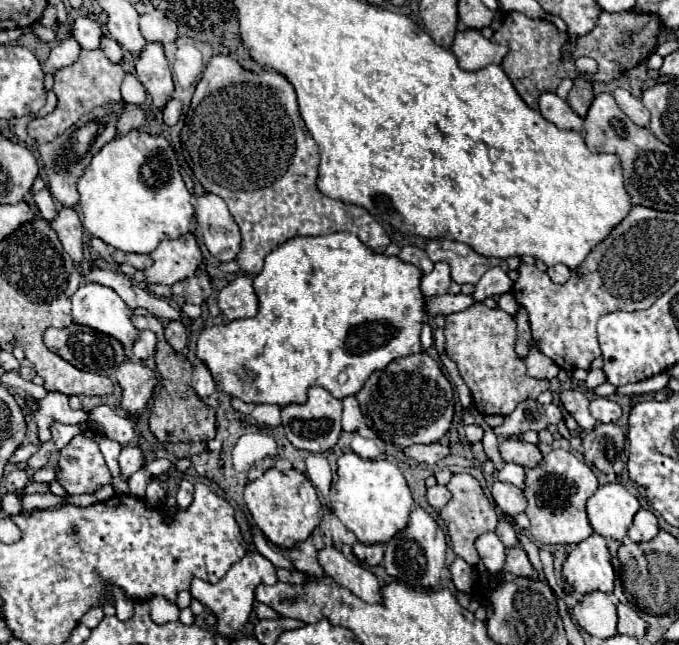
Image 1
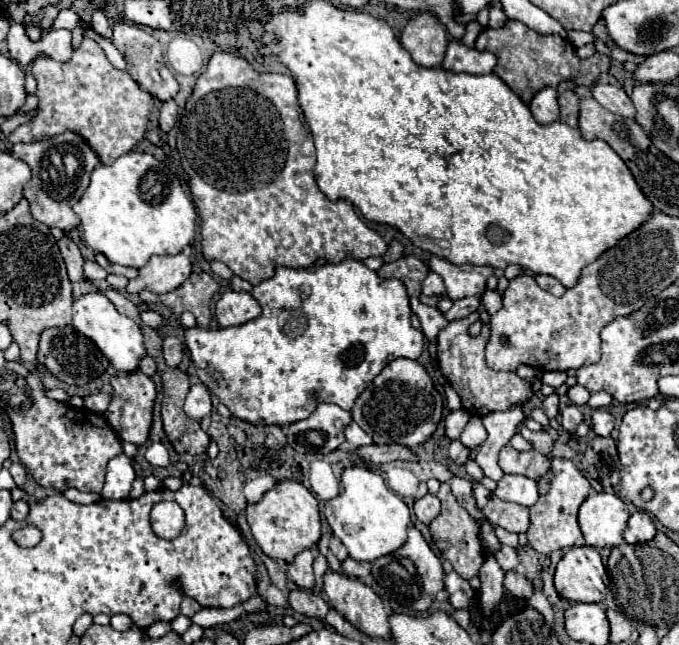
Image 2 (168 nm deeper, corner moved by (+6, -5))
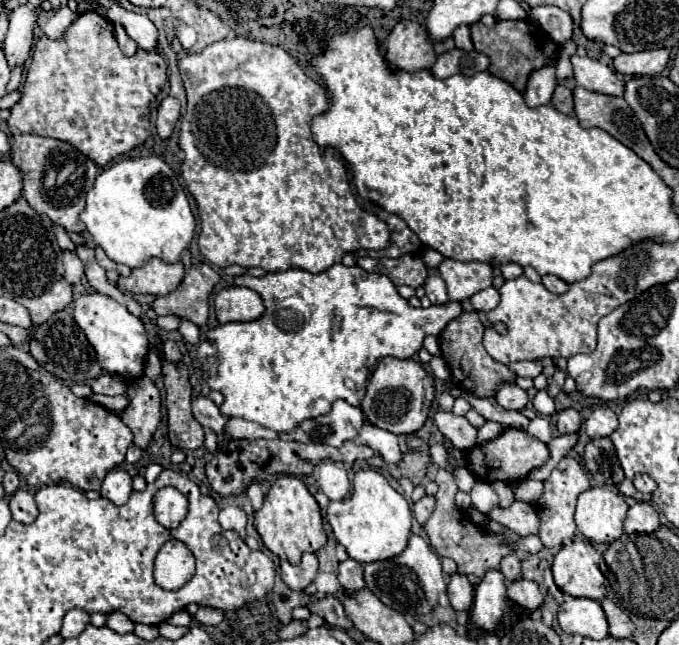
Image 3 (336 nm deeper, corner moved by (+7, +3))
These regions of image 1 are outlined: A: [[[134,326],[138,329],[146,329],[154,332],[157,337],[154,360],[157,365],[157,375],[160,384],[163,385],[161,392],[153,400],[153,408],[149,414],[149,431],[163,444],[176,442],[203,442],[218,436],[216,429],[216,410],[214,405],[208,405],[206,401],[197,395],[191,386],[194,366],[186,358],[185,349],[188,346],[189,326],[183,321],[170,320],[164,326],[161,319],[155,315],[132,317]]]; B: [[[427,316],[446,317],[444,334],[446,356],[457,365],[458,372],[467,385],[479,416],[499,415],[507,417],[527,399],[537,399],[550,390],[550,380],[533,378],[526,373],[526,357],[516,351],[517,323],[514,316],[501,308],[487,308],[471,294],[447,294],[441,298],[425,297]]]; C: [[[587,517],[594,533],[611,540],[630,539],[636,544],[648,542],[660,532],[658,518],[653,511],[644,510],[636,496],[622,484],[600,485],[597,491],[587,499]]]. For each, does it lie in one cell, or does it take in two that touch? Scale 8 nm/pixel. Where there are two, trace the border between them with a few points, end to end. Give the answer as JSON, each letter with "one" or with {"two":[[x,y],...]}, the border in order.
{"A":{"two":[[164,326],[163,337],[177,351],[184,352]]},"B":{"two":[[478,303],[450,313],[446,317]]},"C":{"two":[[641,508],[633,516],[627,531],[627,537]]}}

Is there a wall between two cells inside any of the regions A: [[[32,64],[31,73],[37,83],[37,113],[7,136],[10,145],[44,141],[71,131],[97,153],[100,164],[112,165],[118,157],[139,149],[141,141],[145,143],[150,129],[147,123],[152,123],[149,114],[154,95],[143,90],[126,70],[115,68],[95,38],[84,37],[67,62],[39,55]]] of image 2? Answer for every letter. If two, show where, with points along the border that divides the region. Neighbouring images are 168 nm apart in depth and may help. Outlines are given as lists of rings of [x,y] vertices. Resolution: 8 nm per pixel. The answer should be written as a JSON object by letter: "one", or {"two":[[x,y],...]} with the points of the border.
{"A":"one"}

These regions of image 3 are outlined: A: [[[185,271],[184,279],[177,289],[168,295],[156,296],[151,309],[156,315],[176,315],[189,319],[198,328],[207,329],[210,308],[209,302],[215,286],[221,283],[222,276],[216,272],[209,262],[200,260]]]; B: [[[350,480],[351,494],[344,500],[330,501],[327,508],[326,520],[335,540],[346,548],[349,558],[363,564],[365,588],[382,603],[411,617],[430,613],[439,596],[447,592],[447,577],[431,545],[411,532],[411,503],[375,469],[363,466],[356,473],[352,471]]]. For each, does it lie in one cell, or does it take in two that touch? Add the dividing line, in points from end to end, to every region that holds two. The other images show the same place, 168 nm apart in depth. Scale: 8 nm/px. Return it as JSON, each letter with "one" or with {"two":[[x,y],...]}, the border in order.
{"A":"one","B":{"two":[[411,532],[406,546],[398,554],[388,559],[373,560],[363,564]]}}

